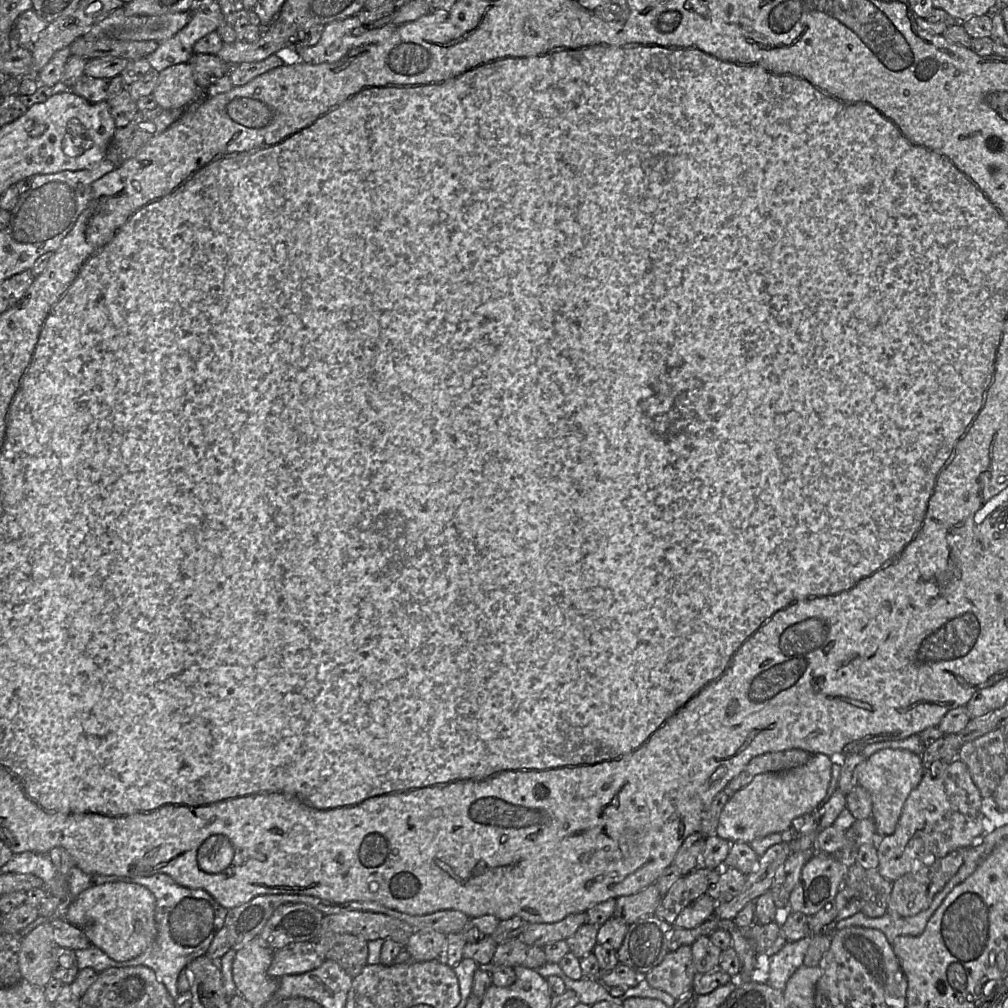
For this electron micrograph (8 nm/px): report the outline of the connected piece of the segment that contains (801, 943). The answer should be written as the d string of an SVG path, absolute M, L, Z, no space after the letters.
M809 934L800 940L787 942L779 952L772 955L769 959L766 959L766 963L764 965L760 965L761 977L773 988L783 991L789 978L800 966L803 965L804 957L812 938L813 934Z

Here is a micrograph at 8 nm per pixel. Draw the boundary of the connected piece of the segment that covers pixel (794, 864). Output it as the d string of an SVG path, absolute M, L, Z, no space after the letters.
M809 849L791 853L778 868L768 891L771 892L774 903L781 912L788 910L789 897L800 881L802 868L815 852L815 849Z

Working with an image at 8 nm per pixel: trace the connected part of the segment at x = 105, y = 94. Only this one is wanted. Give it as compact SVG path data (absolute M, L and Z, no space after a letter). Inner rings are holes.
M82 75L73 86L70 92L84 98L91 103L108 101L125 88L120 75L112 78L93 78Z

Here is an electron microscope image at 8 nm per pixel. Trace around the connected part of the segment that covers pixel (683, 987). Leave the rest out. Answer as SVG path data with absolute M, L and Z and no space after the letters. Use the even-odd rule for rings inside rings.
M691 945L669 951L662 962L644 975L648 984L671 995L675 1000L692 987L696 974Z

